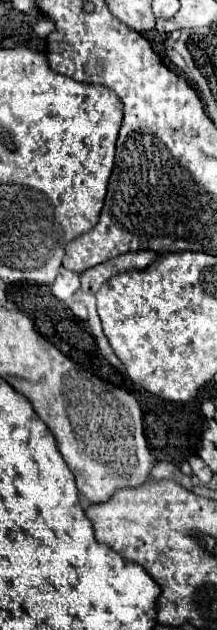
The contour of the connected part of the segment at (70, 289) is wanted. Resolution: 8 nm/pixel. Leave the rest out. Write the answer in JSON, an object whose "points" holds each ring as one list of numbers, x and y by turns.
{"points":[[61,268,53,286,51,286,51,290,59,300,69,300,79,290,79,274]]}

